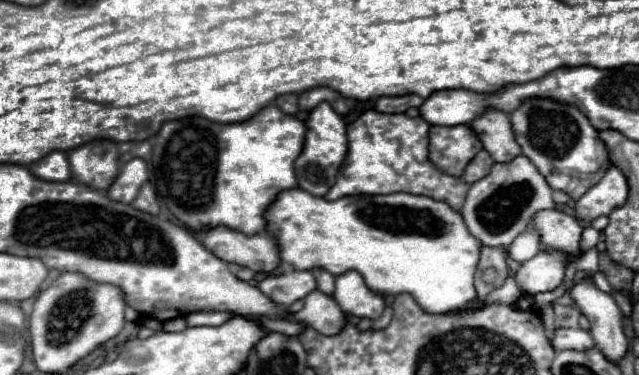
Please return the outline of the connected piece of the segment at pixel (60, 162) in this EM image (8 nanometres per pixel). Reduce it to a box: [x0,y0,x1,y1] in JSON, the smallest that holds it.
[29,152,71,182]

